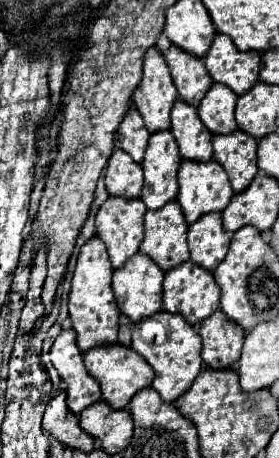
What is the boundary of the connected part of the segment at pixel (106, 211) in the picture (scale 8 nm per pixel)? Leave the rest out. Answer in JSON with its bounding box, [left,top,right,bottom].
[95,197,147,267]

